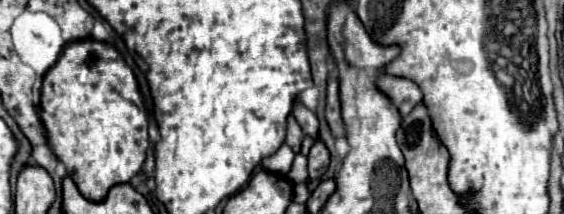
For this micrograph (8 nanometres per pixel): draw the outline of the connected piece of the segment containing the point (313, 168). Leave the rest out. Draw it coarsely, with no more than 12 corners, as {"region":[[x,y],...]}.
{"region":[[315,140],[309,152],[309,178],[321,178],[329,150]]}

